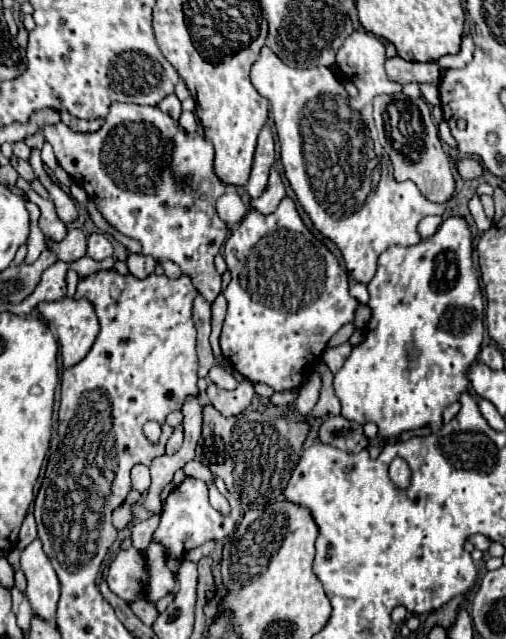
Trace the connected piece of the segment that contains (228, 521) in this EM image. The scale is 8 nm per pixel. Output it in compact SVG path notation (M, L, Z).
M186 478L180 486L176 486L172 490L172 494L168 496L164 508L162 508L162 520L160 520L160 526L158 530L154 532L154 538L160 540L166 548L166 552L174 558L182 558L188 550L204 544L206 540L222 540L226 538L228 534L232 534L236 530L236 524L238 524L238 516L240 516L240 500L234 498L224 482L220 478L216 478L216 488L220 490L220 494L224 498L228 498L228 502L232 504L232 512L228 516L222 516L220 512L216 512L208 500L208 488L202 480L196 480L196 478Z

